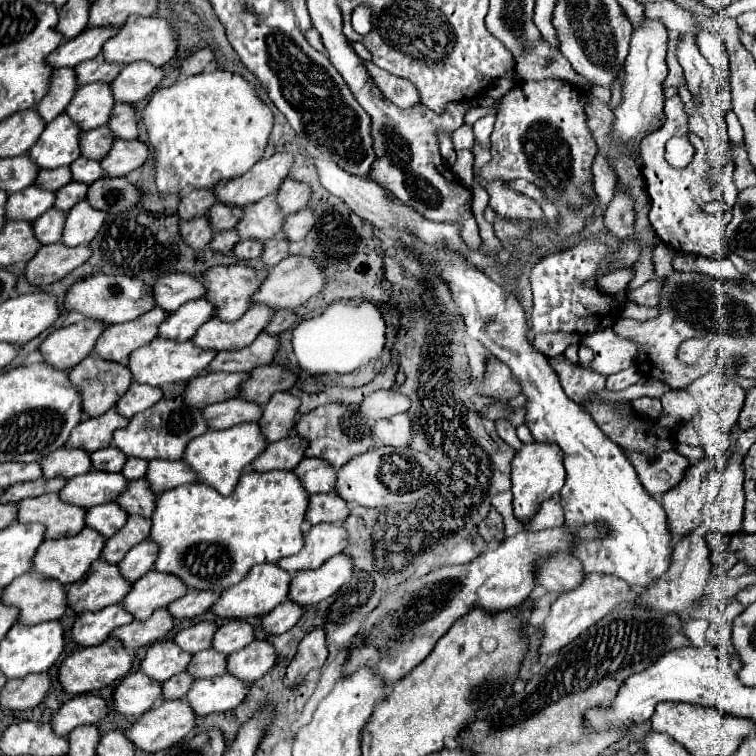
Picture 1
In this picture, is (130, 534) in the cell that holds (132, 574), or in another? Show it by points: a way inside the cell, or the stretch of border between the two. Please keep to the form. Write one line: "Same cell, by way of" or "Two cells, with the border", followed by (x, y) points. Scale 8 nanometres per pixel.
Two cells, with the border (118, 565), (124, 559), (124, 556), (132, 548), (134, 548), (134, 546), (137, 546), (138, 544), (144, 542), (144, 540), (149, 539)

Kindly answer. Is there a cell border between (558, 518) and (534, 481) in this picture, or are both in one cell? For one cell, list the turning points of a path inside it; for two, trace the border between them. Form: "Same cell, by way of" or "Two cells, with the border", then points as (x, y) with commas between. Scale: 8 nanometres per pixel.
Two cells, with the border (523, 523), (527, 522), (538, 511), (538, 508), (540, 508), (542, 502), (548, 501), (550, 498), (553, 498), (556, 494), (560, 493)

